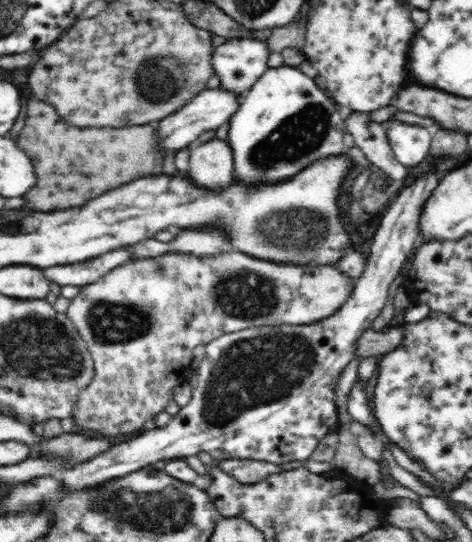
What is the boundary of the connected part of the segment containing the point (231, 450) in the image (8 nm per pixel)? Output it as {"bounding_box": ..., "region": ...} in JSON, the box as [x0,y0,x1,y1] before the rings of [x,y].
{"bounding_box":[60,172,438,491],"region":[[[432,172],[414,180],[412,186],[402,188],[402,192],[391,201],[383,211],[381,223],[376,228],[370,242],[370,252],[361,278],[357,279],[353,294],[336,314],[309,325],[278,325],[252,327],[238,332],[223,334],[208,342],[204,359],[197,370],[198,383],[192,390],[190,402],[173,415],[172,420],[163,428],[146,430],[136,438],[113,444],[108,451],[101,452],[90,460],[76,463],[73,467],[60,472],[62,485],[72,491],[87,491],[102,486],[111,480],[132,474],[141,467],[153,466],[159,460],[180,459],[197,455],[206,450],[216,461],[228,459],[250,459],[281,465],[292,460],[311,458],[315,446],[338,424],[336,409],[336,380],[346,365],[355,357],[355,348],[363,330],[372,323],[386,304],[390,284],[398,276],[400,268],[412,246],[419,240],[418,224],[426,196],[438,186],[438,176]]]}

